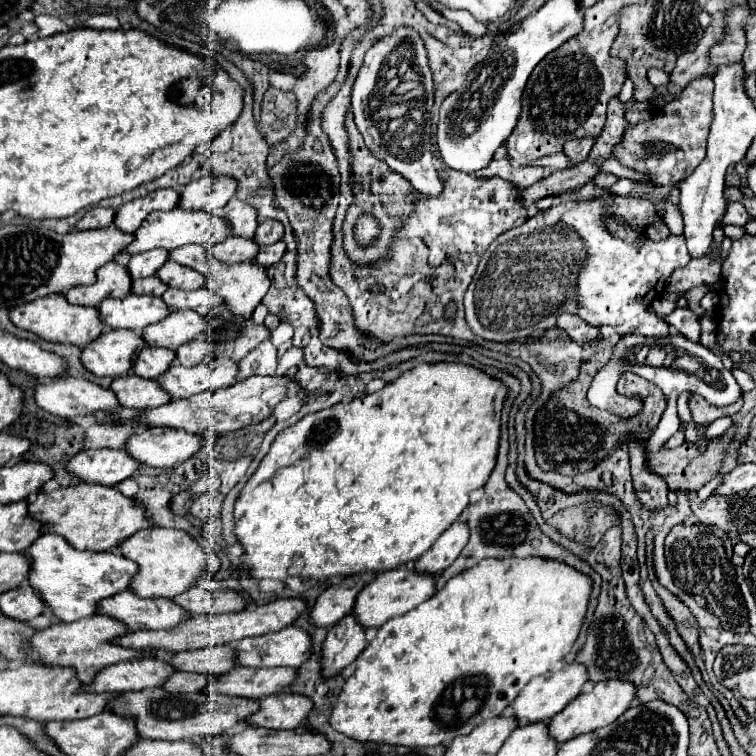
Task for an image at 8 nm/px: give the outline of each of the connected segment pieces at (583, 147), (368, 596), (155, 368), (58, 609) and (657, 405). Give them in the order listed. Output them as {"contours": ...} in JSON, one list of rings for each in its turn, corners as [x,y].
{"contours":[[[[582,138],[582,140],[568,140],[562,148],[562,152],[570,158],[572,164],[580,164],[586,160],[586,156],[590,154],[594,146],[594,140],[592,138]]],[[[400,566],[392,572],[380,572],[374,576],[370,584],[362,588],[362,592],[356,596],[352,614],[364,628],[380,628],[384,622],[388,622],[394,616],[400,616],[424,600],[428,600],[434,594],[434,578],[430,574],[418,574],[410,566]]],[[[144,348],[138,358],[134,360],[134,374],[140,378],[158,378],[160,374],[164,374],[172,362],[176,358],[176,352],[168,350],[168,348]]],[[[42,534],[24,554],[30,558],[30,572],[26,578],[28,586],[34,588],[42,602],[52,608],[52,614],[62,622],[92,616],[96,604],[102,598],[126,590],[138,570],[132,560],[126,560],[116,552],[80,552],[58,534]]],[[[590,356],[580,364],[580,376],[576,382],[556,390],[550,400],[536,412],[534,416],[534,452],[536,464],[542,470],[554,470],[566,476],[574,476],[576,472],[588,472],[600,460],[608,458],[614,444],[624,444],[632,432],[647,440],[657,427],[666,408],[666,400],[662,391],[652,382],[646,382],[640,376],[626,374],[620,380],[620,388],[628,388],[628,394],[638,394],[644,398],[644,410],[636,416],[636,420],[612,420],[610,412],[598,412],[598,408],[590,406],[586,400],[586,390],[596,374],[596,356]]]]}

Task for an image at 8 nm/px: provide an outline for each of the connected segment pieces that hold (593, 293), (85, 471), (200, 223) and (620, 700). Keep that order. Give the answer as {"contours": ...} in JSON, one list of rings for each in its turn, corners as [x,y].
{"contours":[[[[622,196],[612,198],[610,206],[600,200],[558,202],[552,208],[528,218],[522,226],[498,236],[484,252],[476,276],[464,296],[466,322],[472,332],[488,342],[516,342],[526,340],[534,332],[554,328],[558,314],[572,312],[580,316],[586,324],[596,328],[608,324],[616,328],[618,334],[640,332],[650,338],[664,338],[668,334],[668,324],[648,314],[646,306],[664,292],[666,278],[676,268],[690,262],[684,236],[670,234],[666,240],[660,242],[652,242],[646,234],[642,234],[636,242],[612,238],[604,226],[604,216],[608,214],[616,214],[618,218],[628,220],[630,226],[638,232],[646,232],[648,222],[658,216],[648,200],[632,200]]],[[[82,450],[68,460],[66,470],[80,482],[116,486],[130,478],[138,466],[124,450]]],[[[172,208],[168,212],[152,212],[148,216],[148,220],[144,220],[144,224],[140,224],[140,228],[134,232],[134,240],[124,248],[124,256],[134,256],[140,252],[148,252],[154,248],[164,248],[164,250],[174,250],[180,248],[184,244],[200,244],[200,246],[214,246],[218,242],[222,242],[224,238],[228,238],[230,228],[224,220],[220,220],[220,216],[212,216],[200,210],[188,212],[182,208]]],[[[602,680],[598,684],[594,684],[588,692],[580,692],[562,712],[558,712],[550,724],[548,724],[548,736],[554,736],[556,742],[566,742],[574,736],[592,732],[596,728],[608,726],[612,724],[620,714],[624,714],[632,702],[636,700],[636,688],[628,682],[622,680]]]]}

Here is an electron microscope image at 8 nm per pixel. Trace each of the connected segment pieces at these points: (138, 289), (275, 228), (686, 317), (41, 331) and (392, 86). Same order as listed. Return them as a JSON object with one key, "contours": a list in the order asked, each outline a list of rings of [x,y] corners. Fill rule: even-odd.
{"contours":[[[[148,276],[148,278],[140,278],[132,282],[132,294],[150,294],[150,296],[162,296],[168,290],[168,286],[164,282],[160,282],[156,276]]],[[[266,220],[262,222],[258,228],[256,228],[256,234],[254,234],[254,240],[256,244],[260,246],[268,246],[272,242],[278,242],[280,238],[284,236],[284,228],[278,220]]],[[[678,308],[670,316],[666,316],[664,322],[668,322],[670,326],[674,326],[682,336],[690,338],[692,342],[698,342],[700,340],[702,328],[700,328],[700,322],[698,322],[698,318],[696,318],[696,314],[692,310]]],[[[52,294],[52,296],[44,296],[38,298],[34,302],[16,306],[10,310],[10,320],[12,324],[16,324],[22,330],[34,332],[38,338],[46,340],[46,342],[58,342],[58,344],[74,344],[84,348],[86,344],[90,344],[92,340],[96,340],[102,334],[104,324],[98,318],[96,308],[86,308],[86,306],[72,306],[66,302],[66,298],[62,294]]],[[[394,28],[392,34],[380,38],[366,52],[352,88],[352,110],[356,126],[372,154],[384,160],[394,172],[402,174],[426,196],[438,196],[442,192],[442,180],[434,166],[430,138],[432,106],[434,82],[424,42],[412,28]],[[404,116],[410,116],[406,124],[402,120]]]]}

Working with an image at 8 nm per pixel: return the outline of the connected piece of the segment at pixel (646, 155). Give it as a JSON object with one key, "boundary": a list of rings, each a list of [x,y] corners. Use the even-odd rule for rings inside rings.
{"boundary":[[[700,78],[694,80],[682,94],[678,100],[664,104],[664,112],[656,112],[652,114],[652,118],[648,122],[638,122],[636,126],[628,126],[622,144],[616,148],[614,156],[620,164],[646,172],[654,178],[656,184],[666,186],[666,184],[676,184],[680,180],[684,180],[686,176],[690,176],[694,172],[694,168],[704,160],[704,152],[706,152],[706,138],[708,138],[708,130],[710,130],[710,122],[712,122],[712,92],[714,92],[714,82]]]}

